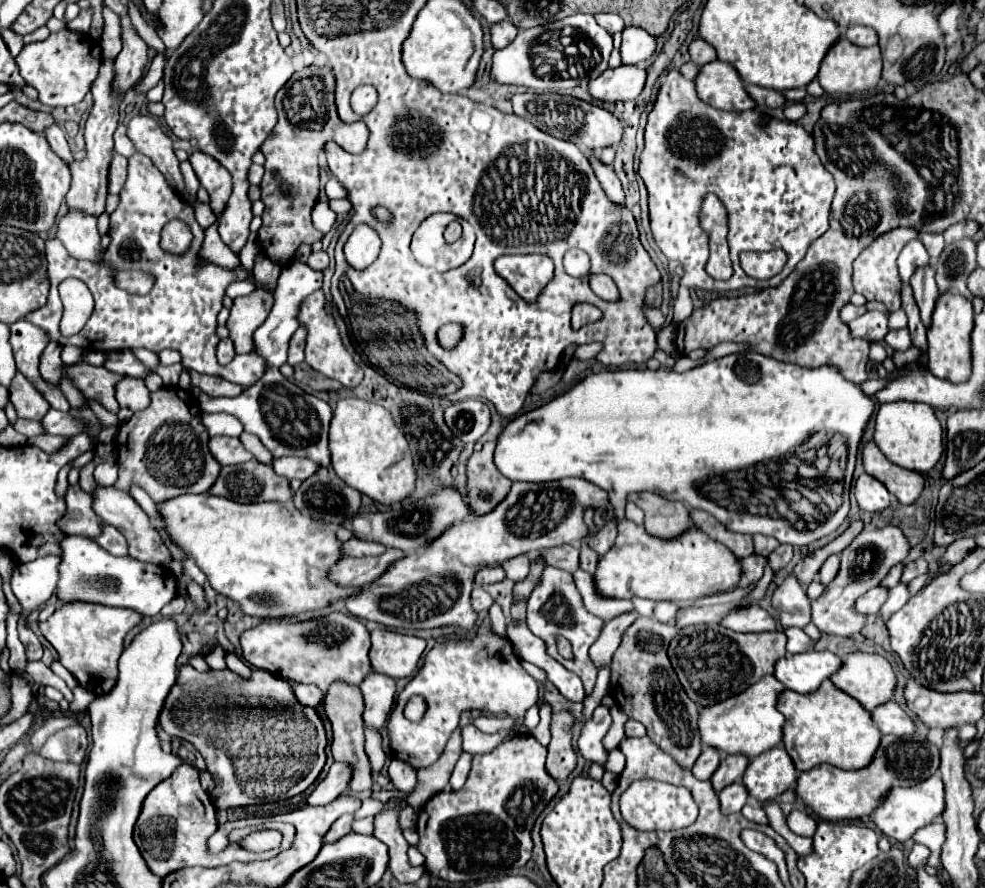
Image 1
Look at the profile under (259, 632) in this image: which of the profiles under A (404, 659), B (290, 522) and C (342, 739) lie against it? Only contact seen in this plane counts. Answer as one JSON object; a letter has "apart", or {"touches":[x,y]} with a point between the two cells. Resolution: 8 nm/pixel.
{"A":{"touches":[369,650]},"B":{"touches":[274,619]},"C":{"touches":[342,680]}}

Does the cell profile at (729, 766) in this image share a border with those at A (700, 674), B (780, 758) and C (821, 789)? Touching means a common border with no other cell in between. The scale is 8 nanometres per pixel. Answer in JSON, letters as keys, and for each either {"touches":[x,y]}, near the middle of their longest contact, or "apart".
{"A":"apart","B":{"touches":[743,770]},"C":"apart"}

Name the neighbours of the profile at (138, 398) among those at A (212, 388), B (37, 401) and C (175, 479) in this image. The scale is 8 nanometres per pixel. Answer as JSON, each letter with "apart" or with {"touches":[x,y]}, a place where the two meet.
{"A":"apart","B":"apart","C":{"touches":[147,406]}}

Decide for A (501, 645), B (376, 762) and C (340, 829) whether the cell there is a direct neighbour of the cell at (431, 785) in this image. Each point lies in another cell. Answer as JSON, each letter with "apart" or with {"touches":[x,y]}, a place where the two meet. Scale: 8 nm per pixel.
{"A":{"touches":[441,752]},"B":"apart","C":"apart"}

